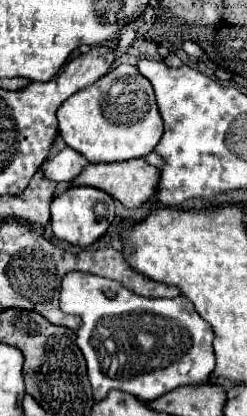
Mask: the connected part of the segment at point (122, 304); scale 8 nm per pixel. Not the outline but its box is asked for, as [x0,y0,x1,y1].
[59,272,215,400]

